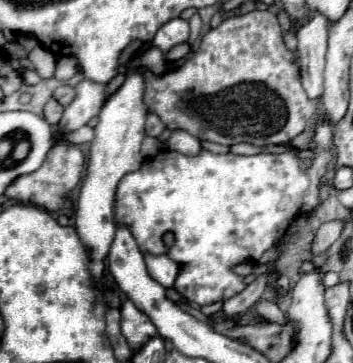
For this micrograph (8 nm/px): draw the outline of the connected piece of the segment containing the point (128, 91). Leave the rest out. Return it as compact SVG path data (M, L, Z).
M129 72L123 86L107 98L99 112L99 124L95 126L95 138L89 148L89 162L87 162L87 176L81 184L77 212L75 212L75 228L79 234L81 244L85 246L89 258L89 270L95 280L95 286L105 294L103 272L105 272L105 258L113 244L115 236L115 190L119 180L139 170L143 164L141 156L141 142L145 138L145 104L143 104L143 76L141 72Z

